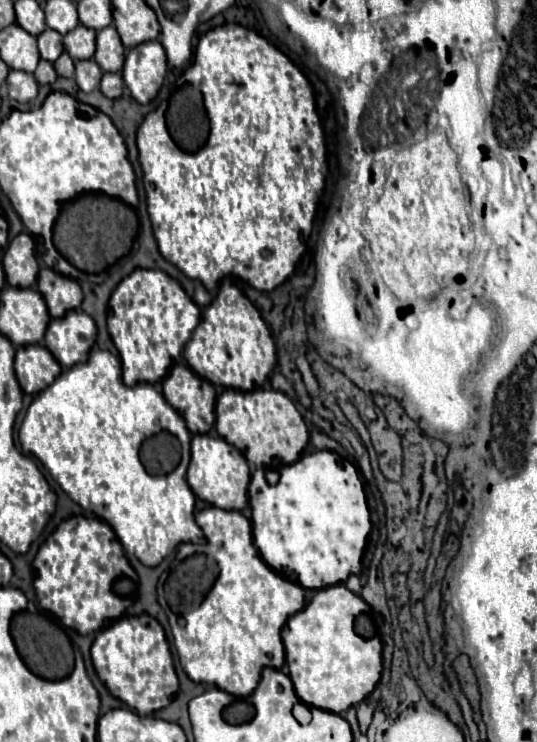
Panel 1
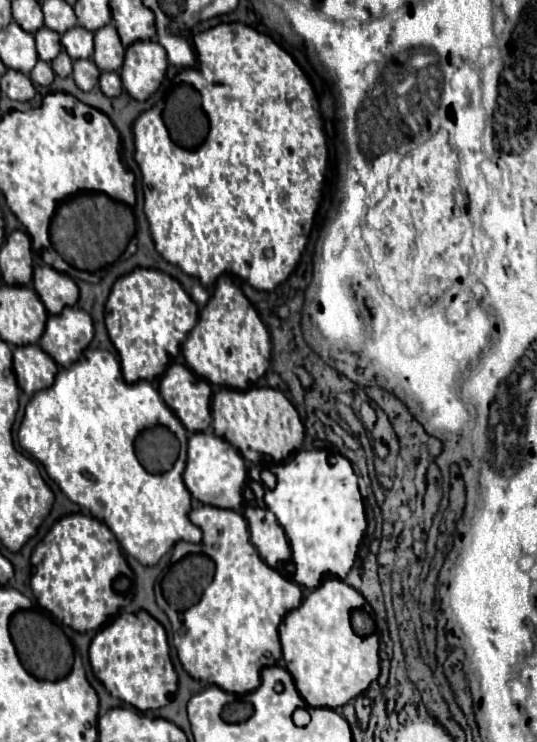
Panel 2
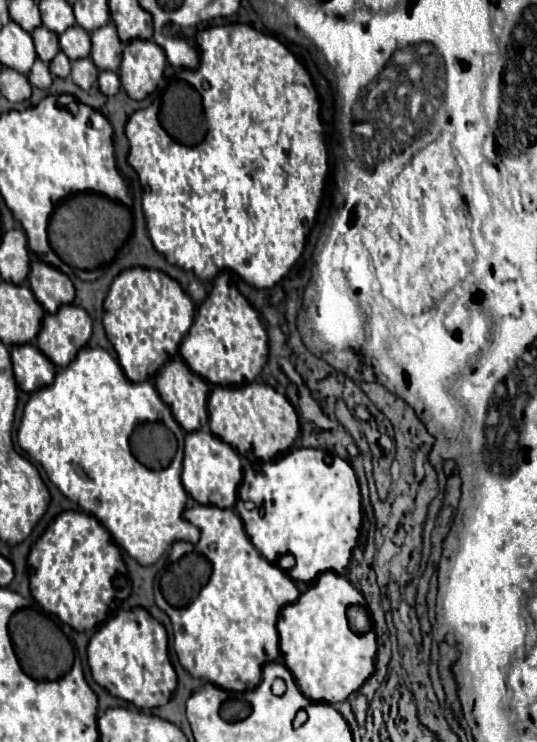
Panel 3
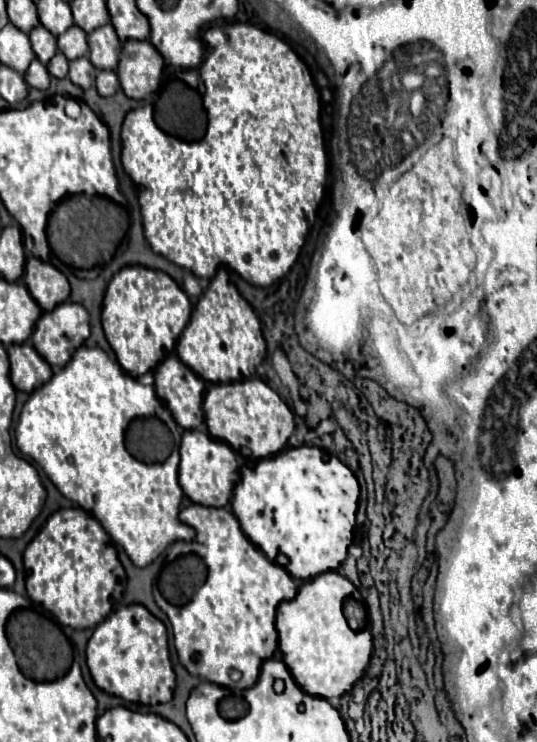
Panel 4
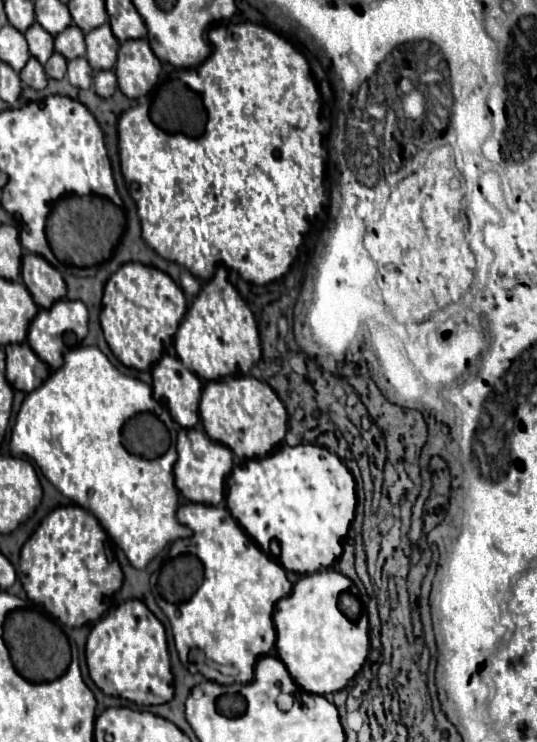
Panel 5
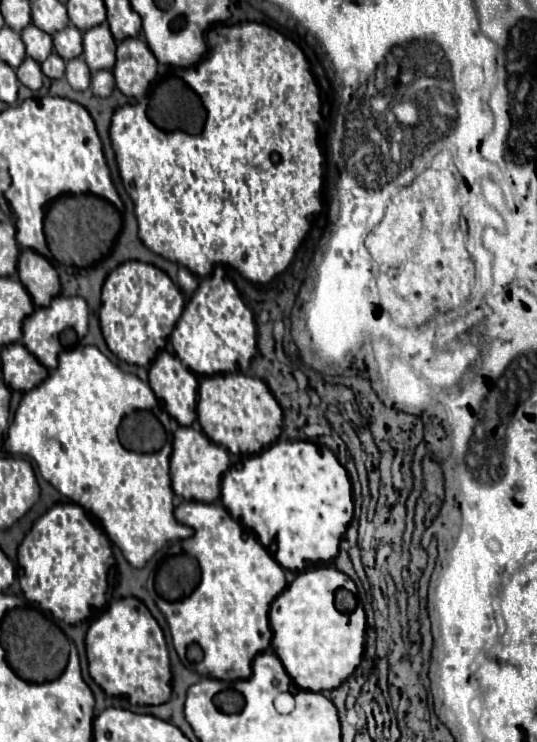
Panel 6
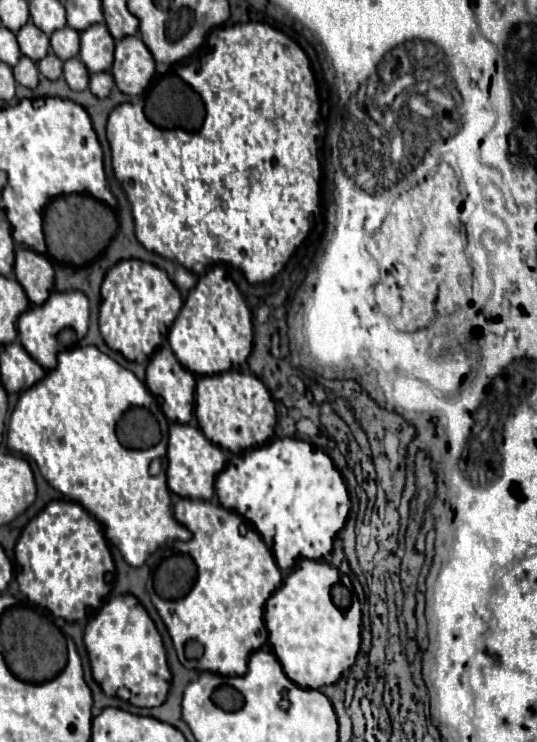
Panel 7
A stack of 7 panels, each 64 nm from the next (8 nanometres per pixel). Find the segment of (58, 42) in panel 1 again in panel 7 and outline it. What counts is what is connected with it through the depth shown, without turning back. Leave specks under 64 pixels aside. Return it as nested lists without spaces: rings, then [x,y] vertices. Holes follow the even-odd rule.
[[[26,22],[18,32],[16,32],[16,40],[18,40],[18,46],[20,46],[20,52],[24,56],[28,56],[30,60],[38,62],[42,60],[42,56],[48,54],[48,48],[50,48],[50,40],[48,36],[38,30],[34,26],[34,22]]]

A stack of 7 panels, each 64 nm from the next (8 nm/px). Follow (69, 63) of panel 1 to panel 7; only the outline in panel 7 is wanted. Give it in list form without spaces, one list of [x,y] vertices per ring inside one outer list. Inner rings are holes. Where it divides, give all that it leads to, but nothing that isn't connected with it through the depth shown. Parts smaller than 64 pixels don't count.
[[[48,52],[40,62],[38,62],[38,70],[42,76],[46,76],[48,80],[56,80],[62,74],[62,60],[58,60],[58,56],[54,56],[54,52]]]

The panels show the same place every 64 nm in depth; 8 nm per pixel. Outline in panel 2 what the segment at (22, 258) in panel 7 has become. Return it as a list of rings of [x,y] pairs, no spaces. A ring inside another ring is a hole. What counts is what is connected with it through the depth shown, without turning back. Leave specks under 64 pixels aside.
[[[50,266],[34,268],[32,286],[48,314],[58,314],[62,312],[62,308],[74,306],[78,302],[78,286],[74,284],[74,280]]]

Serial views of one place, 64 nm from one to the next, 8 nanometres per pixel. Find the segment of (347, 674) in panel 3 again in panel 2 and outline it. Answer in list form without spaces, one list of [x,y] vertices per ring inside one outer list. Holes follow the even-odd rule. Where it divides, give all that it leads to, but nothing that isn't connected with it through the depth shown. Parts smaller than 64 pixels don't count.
[[[326,578],[306,600],[290,610],[280,622],[280,642],[286,670],[294,676],[300,696],[310,706],[338,708],[368,690],[380,674],[378,636],[360,638],[350,626],[352,608],[362,608],[366,600],[358,590],[340,578]]]

